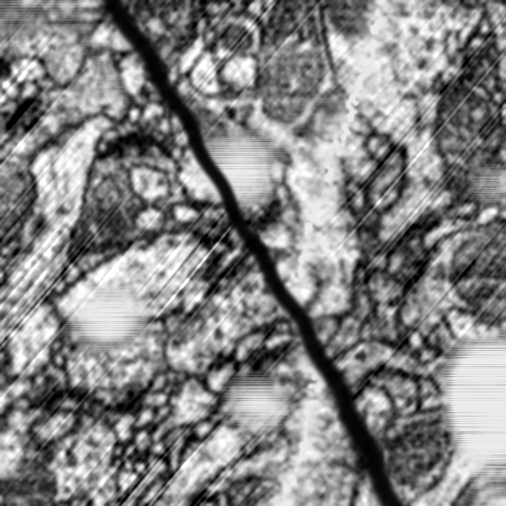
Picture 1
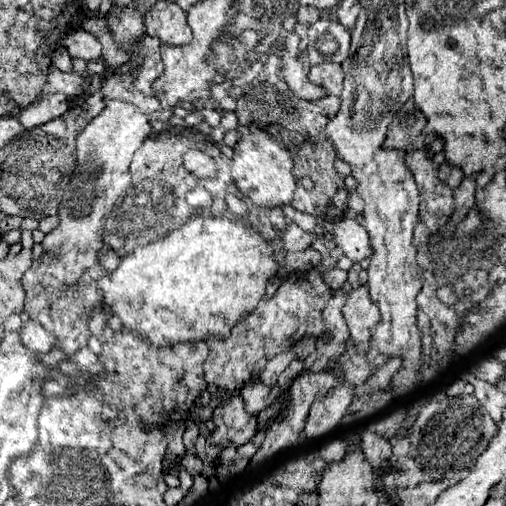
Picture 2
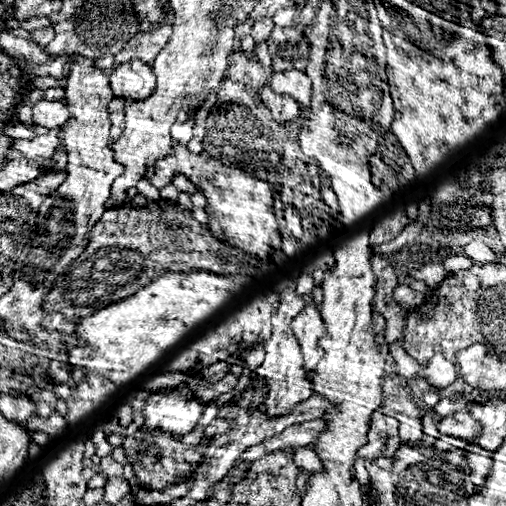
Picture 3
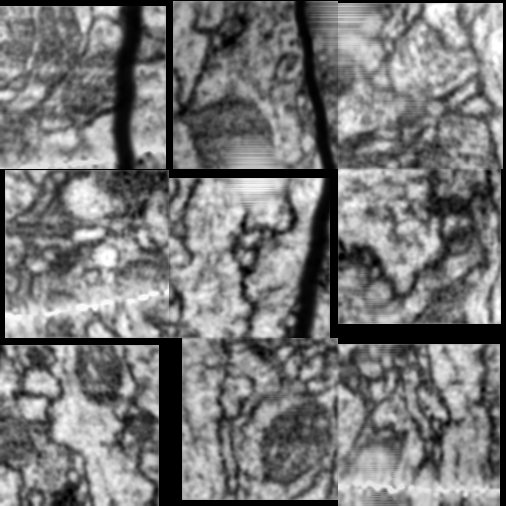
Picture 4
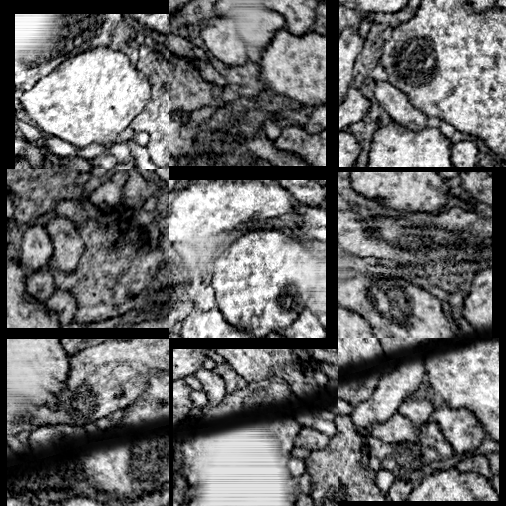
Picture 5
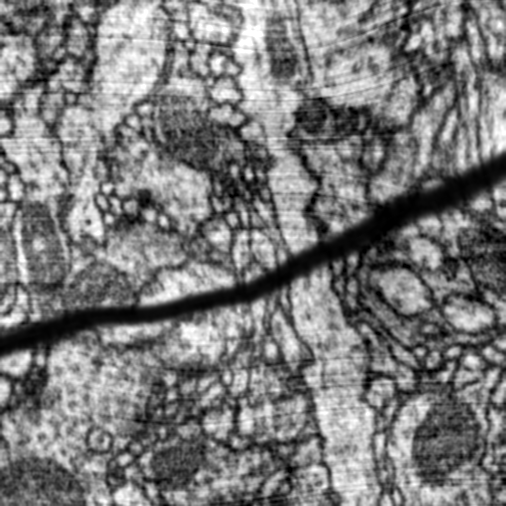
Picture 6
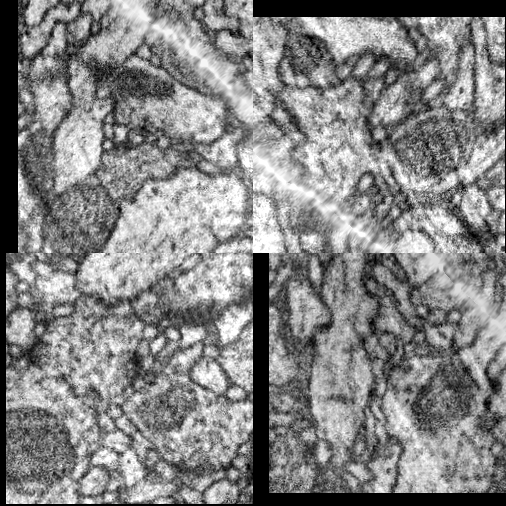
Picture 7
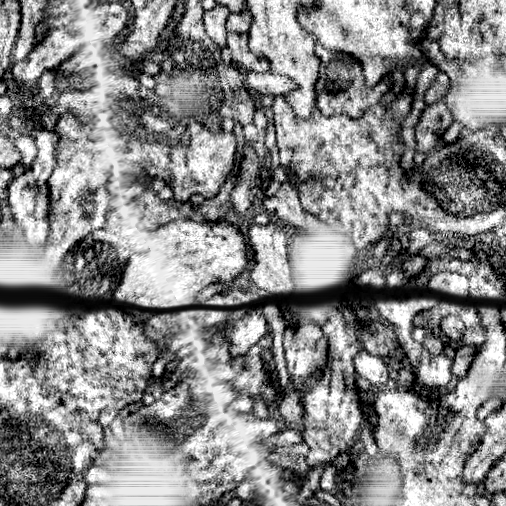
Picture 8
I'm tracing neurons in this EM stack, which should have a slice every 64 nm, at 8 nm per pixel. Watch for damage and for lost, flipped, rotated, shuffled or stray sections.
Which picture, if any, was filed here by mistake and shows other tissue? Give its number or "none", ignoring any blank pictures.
5

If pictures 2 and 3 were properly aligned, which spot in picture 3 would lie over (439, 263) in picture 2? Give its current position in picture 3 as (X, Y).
(394, 266)

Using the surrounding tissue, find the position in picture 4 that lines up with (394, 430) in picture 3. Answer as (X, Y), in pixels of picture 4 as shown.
(250, 390)

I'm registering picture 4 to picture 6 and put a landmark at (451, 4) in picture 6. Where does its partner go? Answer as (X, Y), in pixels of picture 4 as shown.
(481, 171)

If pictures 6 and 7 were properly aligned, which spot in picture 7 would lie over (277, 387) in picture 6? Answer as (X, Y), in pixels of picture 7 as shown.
(280, 334)

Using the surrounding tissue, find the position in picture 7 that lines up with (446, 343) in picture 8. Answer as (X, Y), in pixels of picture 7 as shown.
(448, 312)

